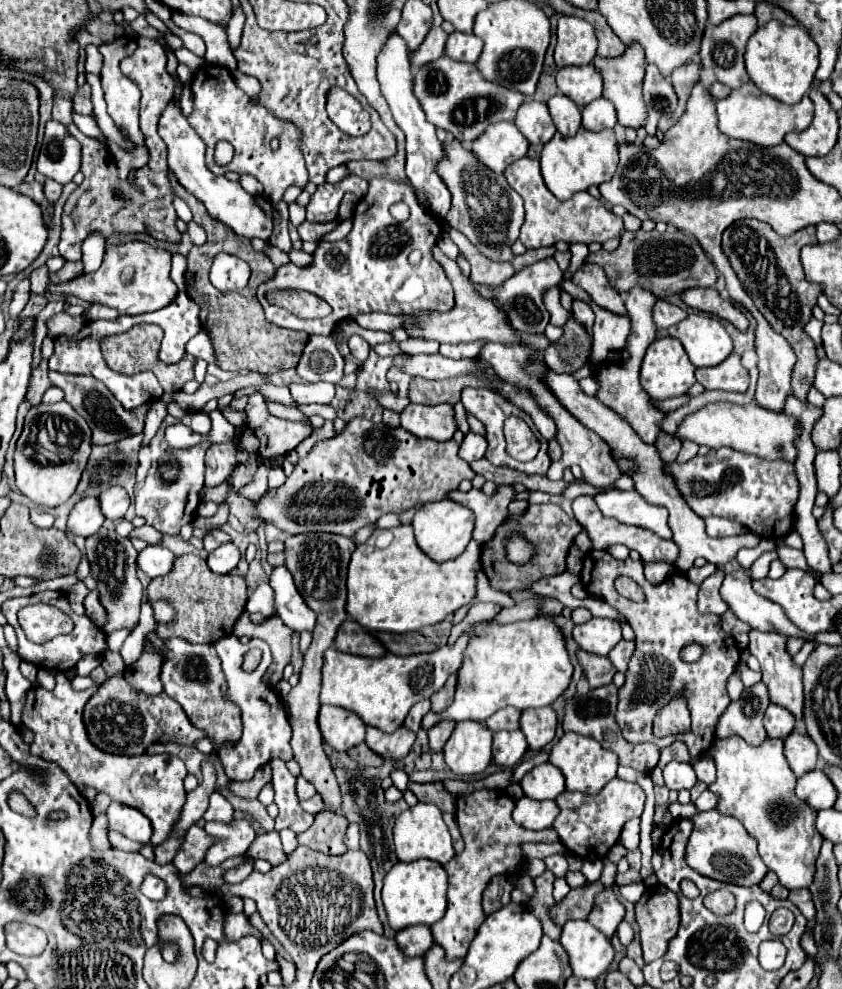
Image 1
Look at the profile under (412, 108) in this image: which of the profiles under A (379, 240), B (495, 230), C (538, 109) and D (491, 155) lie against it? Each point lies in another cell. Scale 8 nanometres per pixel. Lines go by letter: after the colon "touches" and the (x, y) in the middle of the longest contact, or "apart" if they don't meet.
A: touches (433, 214)
B: touches (443, 180)
C: apart
D: apart

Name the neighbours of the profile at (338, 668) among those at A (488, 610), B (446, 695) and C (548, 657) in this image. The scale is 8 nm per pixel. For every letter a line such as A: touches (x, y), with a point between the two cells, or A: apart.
A: touches (458, 637)
B: touches (443, 685)
C: touches (467, 647)

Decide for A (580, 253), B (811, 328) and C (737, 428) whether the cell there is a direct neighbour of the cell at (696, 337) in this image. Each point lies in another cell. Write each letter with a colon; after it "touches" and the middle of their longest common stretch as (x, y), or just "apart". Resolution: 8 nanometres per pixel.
A: apart
B: apart
C: apart

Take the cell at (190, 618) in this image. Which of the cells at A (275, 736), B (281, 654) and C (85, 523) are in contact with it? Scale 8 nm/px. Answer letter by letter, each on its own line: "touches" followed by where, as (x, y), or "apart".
A: touches (222, 638)
B: touches (235, 621)
C: apart

